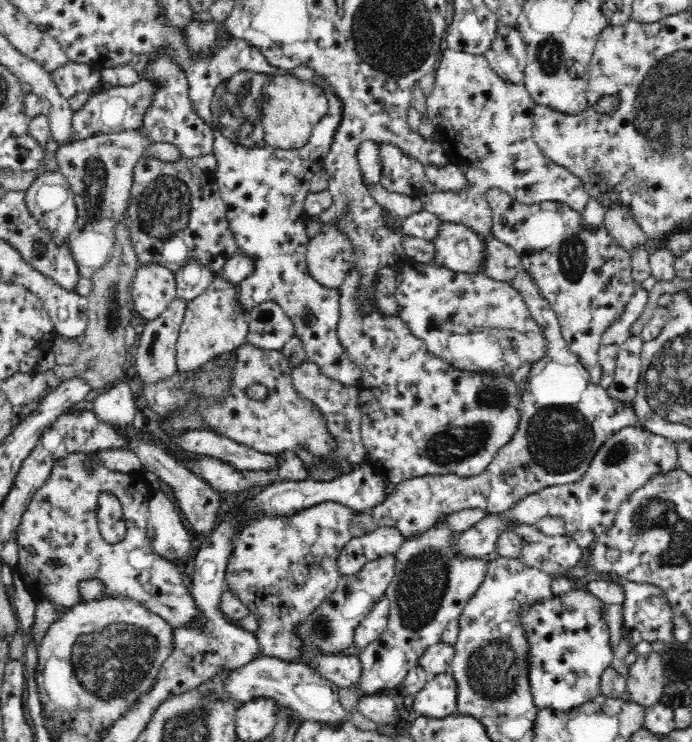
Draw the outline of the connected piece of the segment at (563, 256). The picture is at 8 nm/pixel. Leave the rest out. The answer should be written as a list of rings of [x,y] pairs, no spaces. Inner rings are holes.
[[[492,187],[486,192],[486,200],[493,214],[492,234],[512,246],[520,256],[523,268],[532,274],[540,287],[540,293],[551,302],[561,328],[561,335],[568,343],[568,349],[574,353],[589,373],[591,383],[599,385],[601,366],[598,350],[602,336],[627,310],[634,292],[641,288],[640,283],[632,279],[631,256],[622,251],[608,235],[604,223],[586,225],[582,213],[564,203],[522,204],[516,202],[501,188]]]

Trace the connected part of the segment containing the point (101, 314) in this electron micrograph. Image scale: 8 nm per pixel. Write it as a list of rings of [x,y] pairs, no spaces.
[[[125,222],[116,226],[117,244],[113,256],[107,264],[91,279],[93,290],[90,293],[88,324],[82,337],[78,339],[81,349],[78,357],[71,365],[56,365],[44,373],[49,390],[56,389],[64,380],[82,376],[91,385],[91,389],[110,388],[121,378],[124,362],[128,358],[128,348],[124,343],[123,328],[130,325],[137,316],[134,312],[130,284],[136,275],[140,262],[136,261],[136,254],[130,245],[129,229]]]

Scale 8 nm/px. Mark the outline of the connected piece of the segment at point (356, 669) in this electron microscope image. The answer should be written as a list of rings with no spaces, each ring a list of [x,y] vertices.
[[[355,650],[335,655],[320,654],[310,658],[308,664],[310,663],[318,667],[320,675],[342,688],[360,684],[364,678],[364,667]]]

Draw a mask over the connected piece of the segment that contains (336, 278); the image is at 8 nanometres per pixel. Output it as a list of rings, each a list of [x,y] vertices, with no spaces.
[[[322,223],[317,229],[319,230],[318,235],[309,240],[307,247],[309,272],[311,272],[311,276],[315,278],[315,280],[318,280],[323,286],[341,287],[344,280],[349,276],[350,270],[352,270],[352,245],[350,245],[348,239],[333,226]]]

